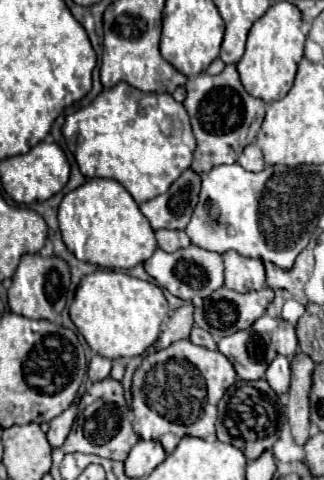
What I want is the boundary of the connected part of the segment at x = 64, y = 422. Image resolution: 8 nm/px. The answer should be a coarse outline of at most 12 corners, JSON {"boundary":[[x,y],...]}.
{"boundary":[[76,404],[50,422],[48,442],[60,448],[72,428]]}

